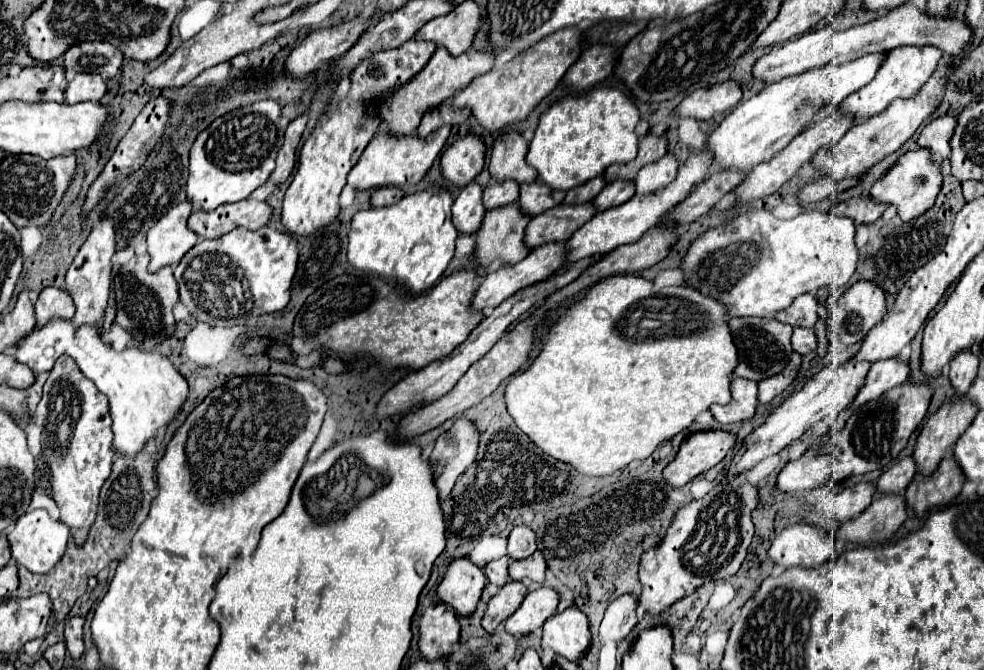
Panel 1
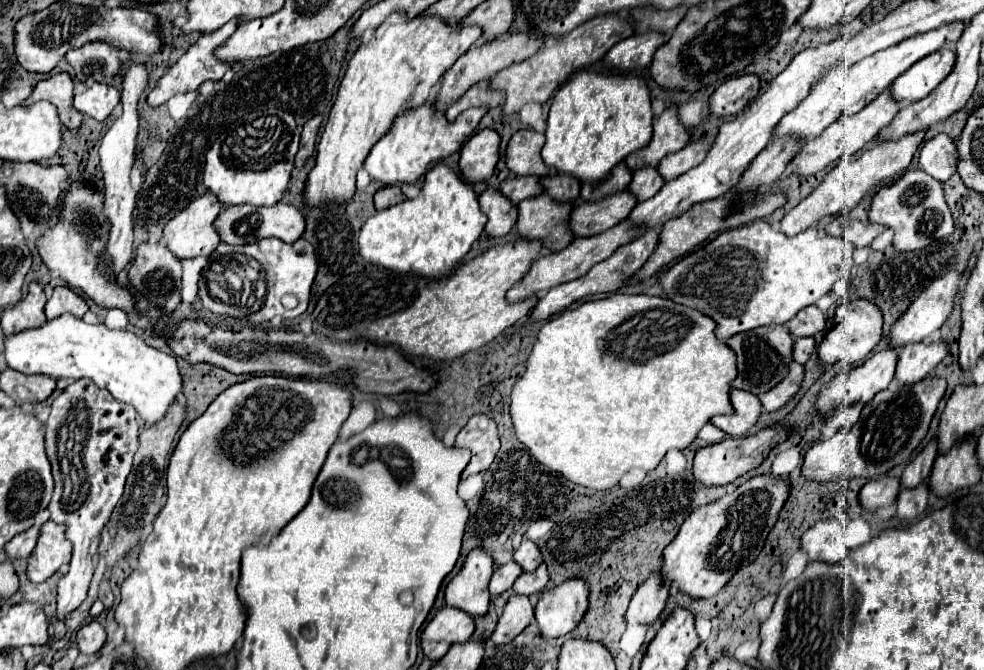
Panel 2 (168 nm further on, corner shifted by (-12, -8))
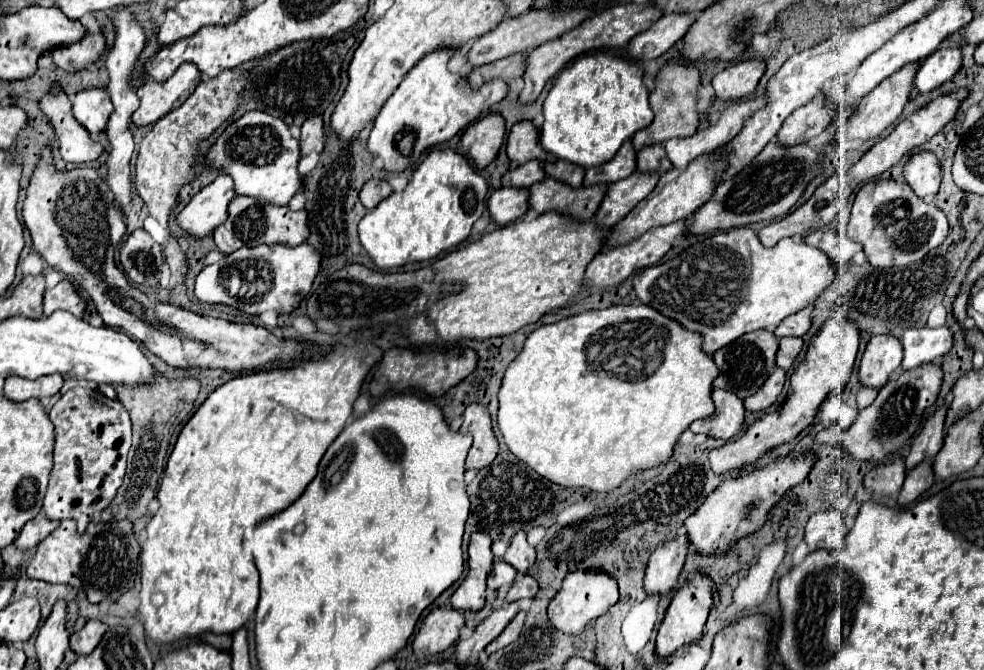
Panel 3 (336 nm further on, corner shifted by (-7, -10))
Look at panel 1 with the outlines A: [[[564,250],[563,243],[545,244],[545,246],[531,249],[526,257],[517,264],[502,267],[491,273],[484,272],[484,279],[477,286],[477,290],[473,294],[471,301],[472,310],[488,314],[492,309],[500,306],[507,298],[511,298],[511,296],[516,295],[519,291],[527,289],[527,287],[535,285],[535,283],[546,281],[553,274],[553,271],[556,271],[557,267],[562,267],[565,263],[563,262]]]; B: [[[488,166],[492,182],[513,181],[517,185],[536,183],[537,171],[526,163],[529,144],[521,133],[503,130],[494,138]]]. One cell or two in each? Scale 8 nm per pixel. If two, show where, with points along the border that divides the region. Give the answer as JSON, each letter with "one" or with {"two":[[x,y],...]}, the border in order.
{"A":"one","B":"one"}

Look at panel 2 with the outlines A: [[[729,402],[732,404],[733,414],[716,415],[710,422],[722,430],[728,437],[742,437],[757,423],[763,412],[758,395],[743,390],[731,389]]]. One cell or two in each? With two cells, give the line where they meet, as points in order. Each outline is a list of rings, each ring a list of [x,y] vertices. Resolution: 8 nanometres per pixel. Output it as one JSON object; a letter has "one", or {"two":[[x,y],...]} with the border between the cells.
{"A":"one"}

